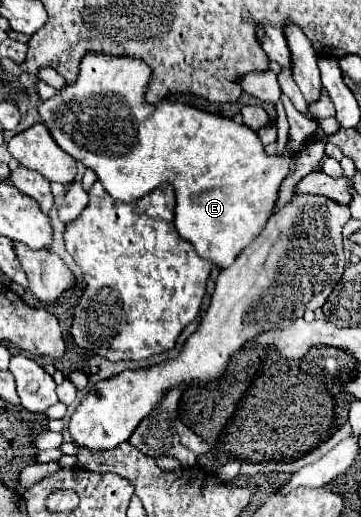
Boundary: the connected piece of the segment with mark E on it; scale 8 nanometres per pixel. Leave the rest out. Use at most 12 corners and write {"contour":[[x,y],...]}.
{"contour":[[85,55],[43,101],[57,145],[129,203],[165,181],[177,233],[221,269],[289,159],[183,103],[137,57]]}

